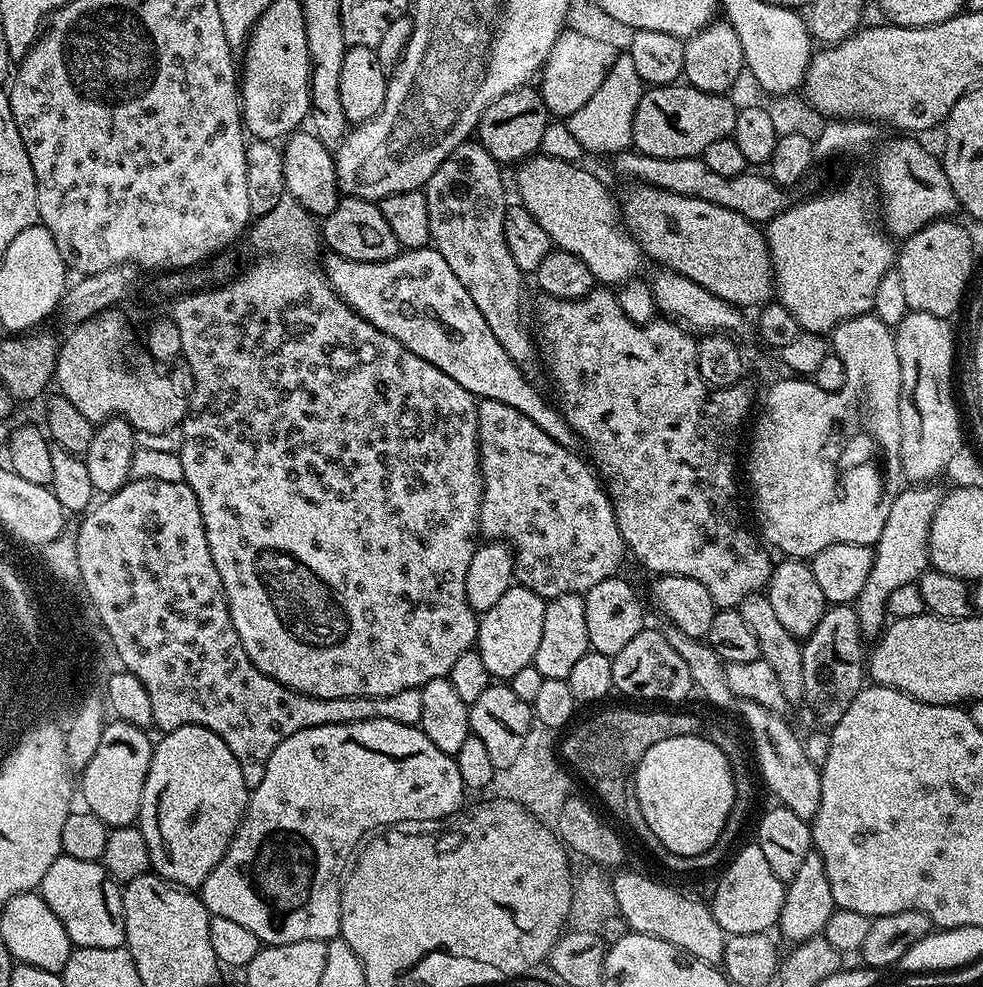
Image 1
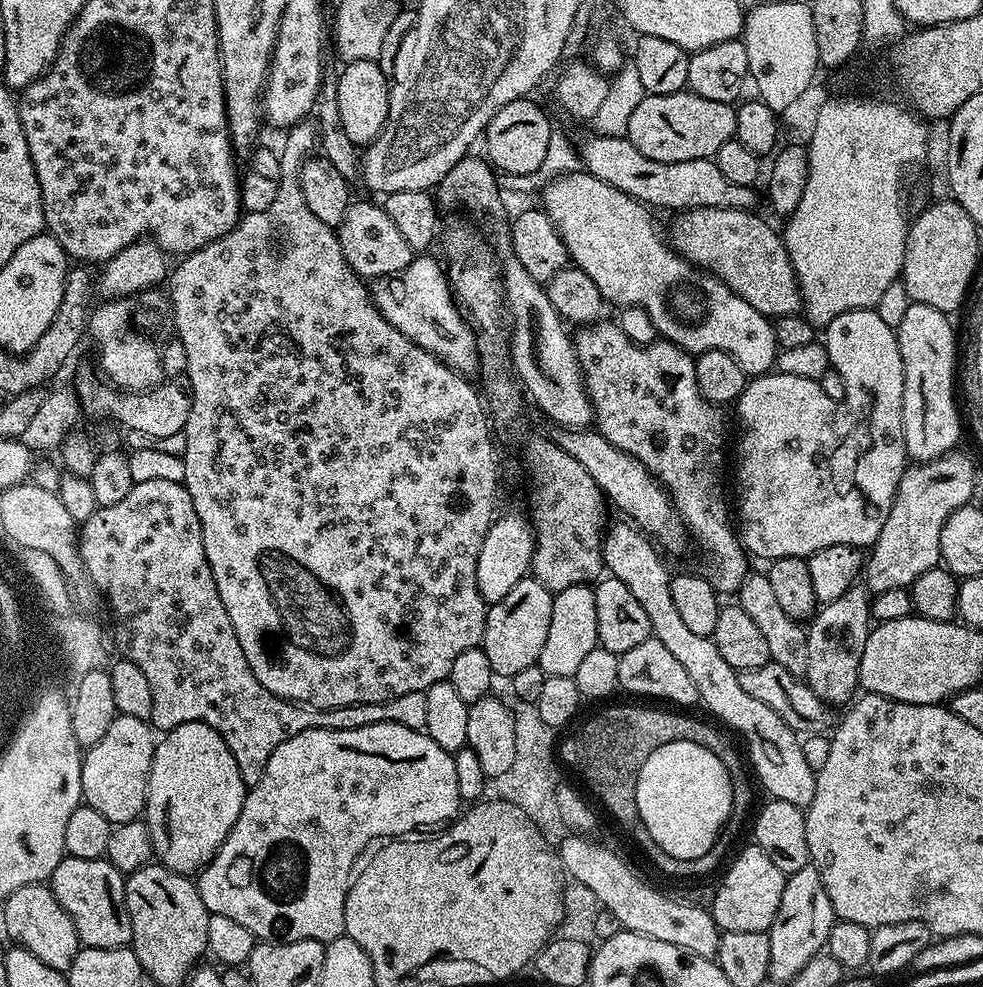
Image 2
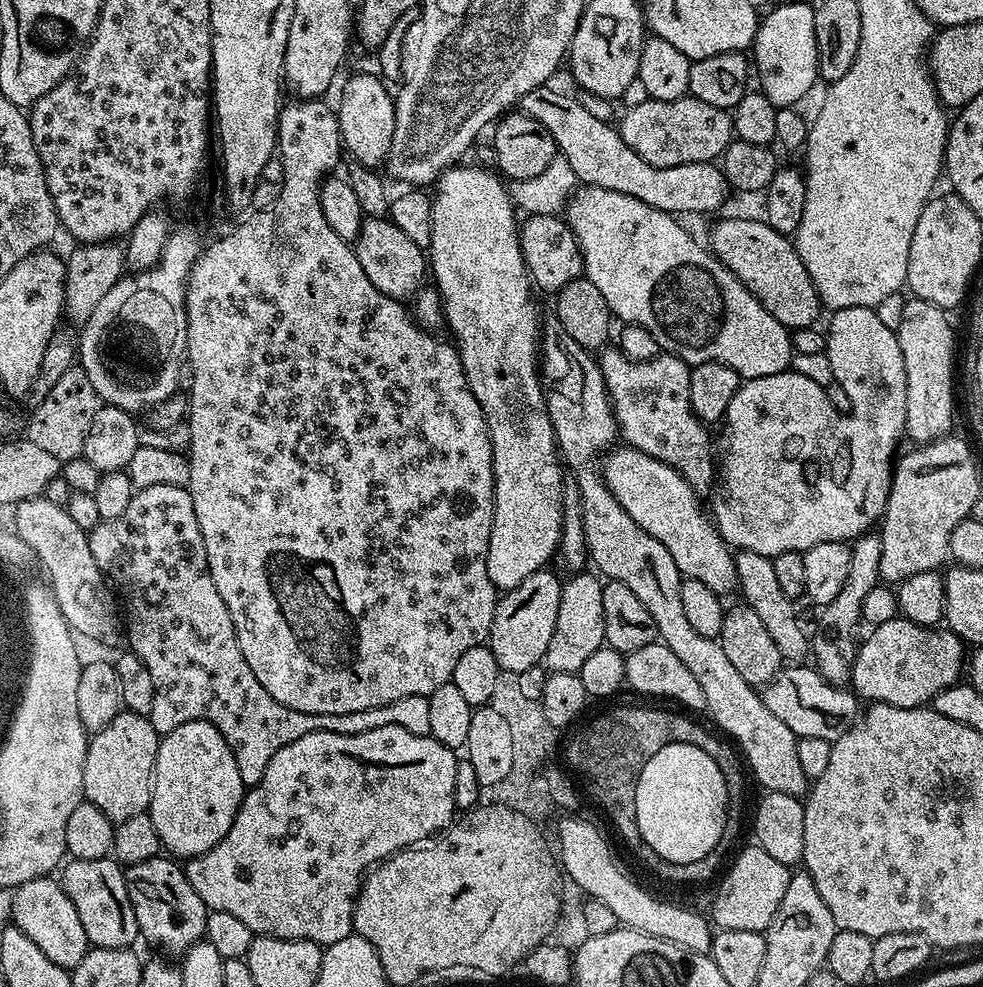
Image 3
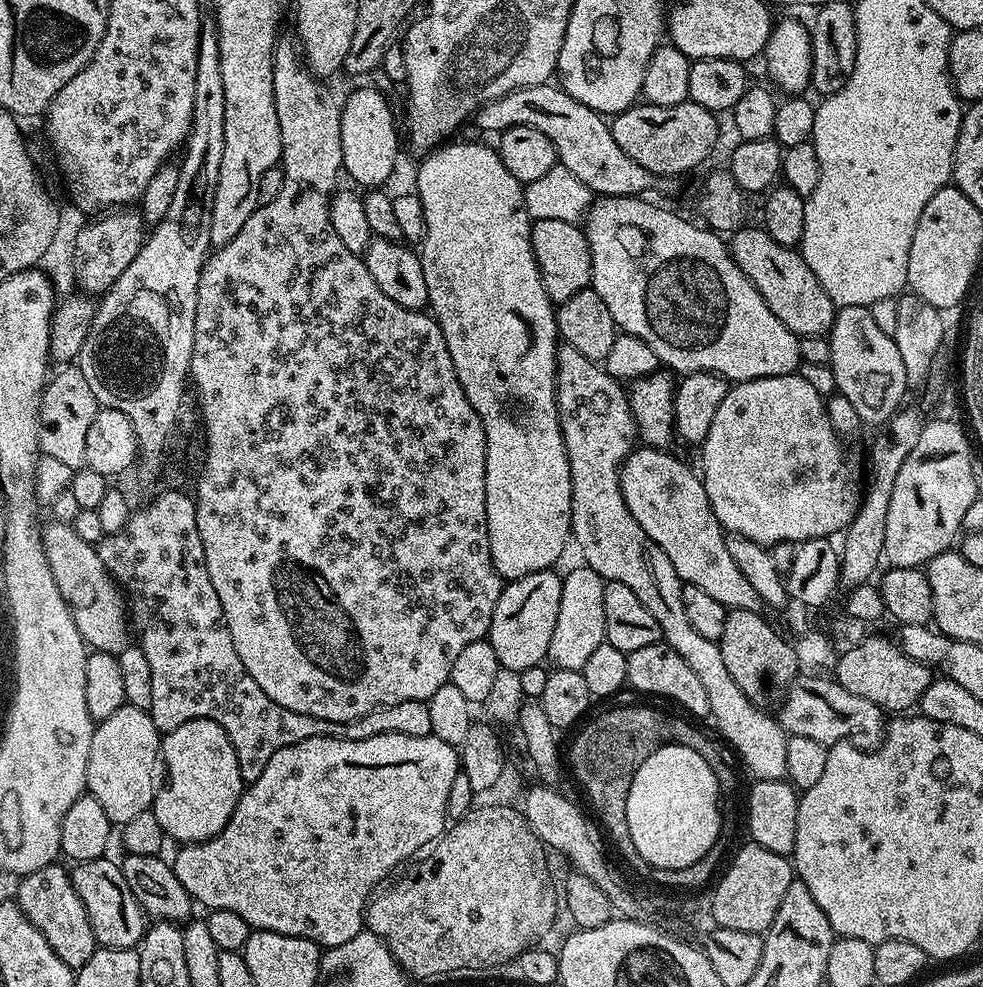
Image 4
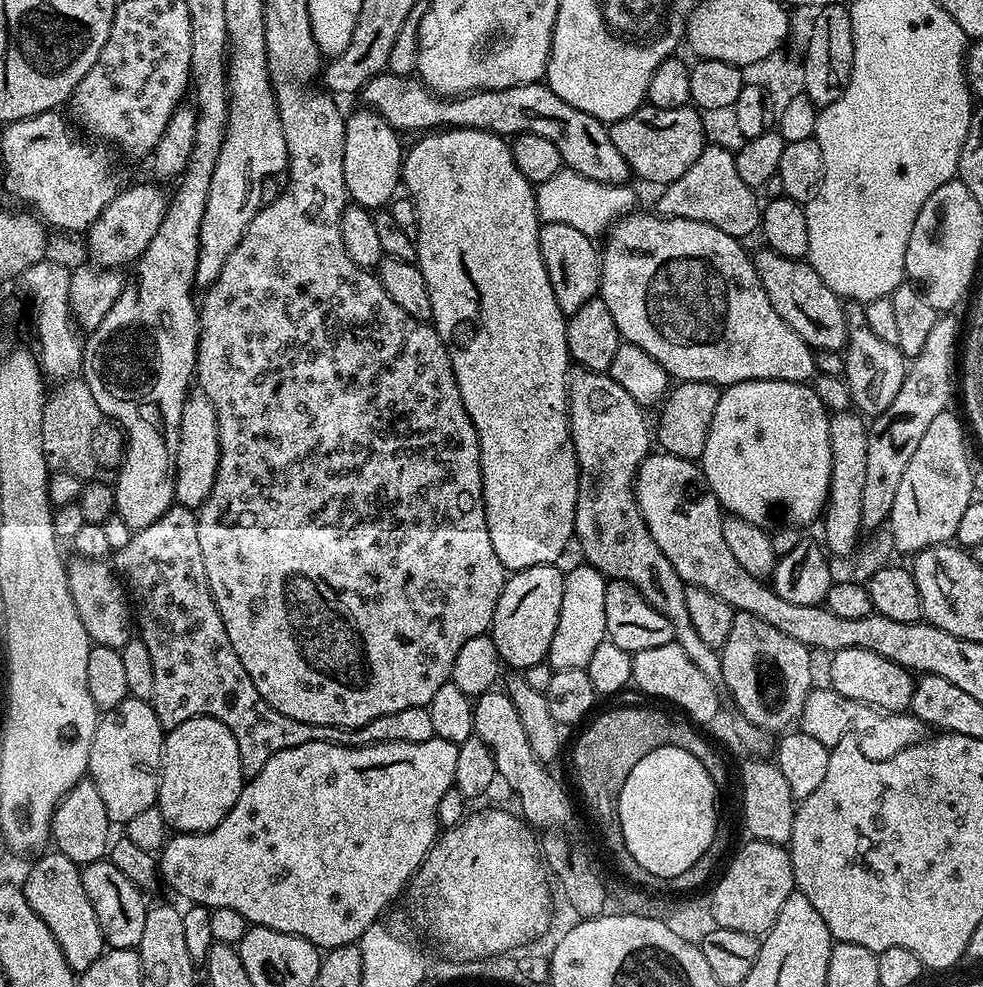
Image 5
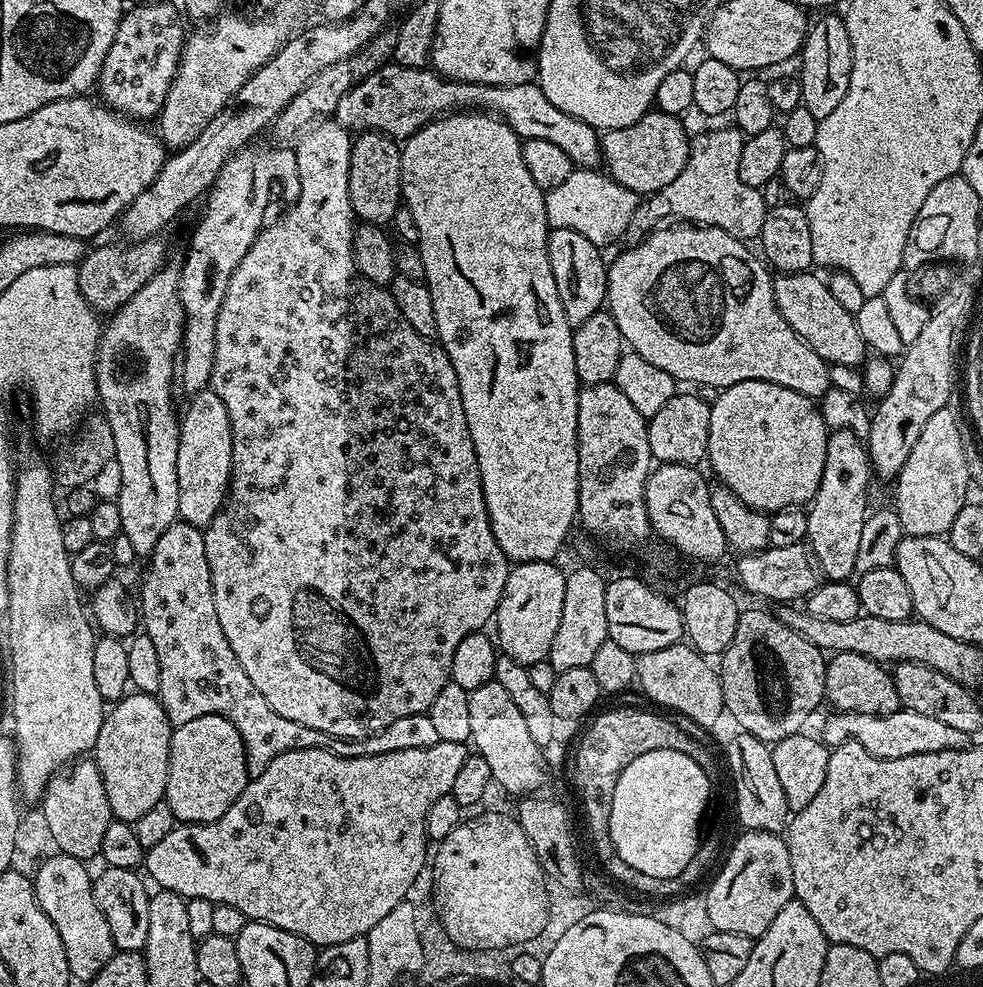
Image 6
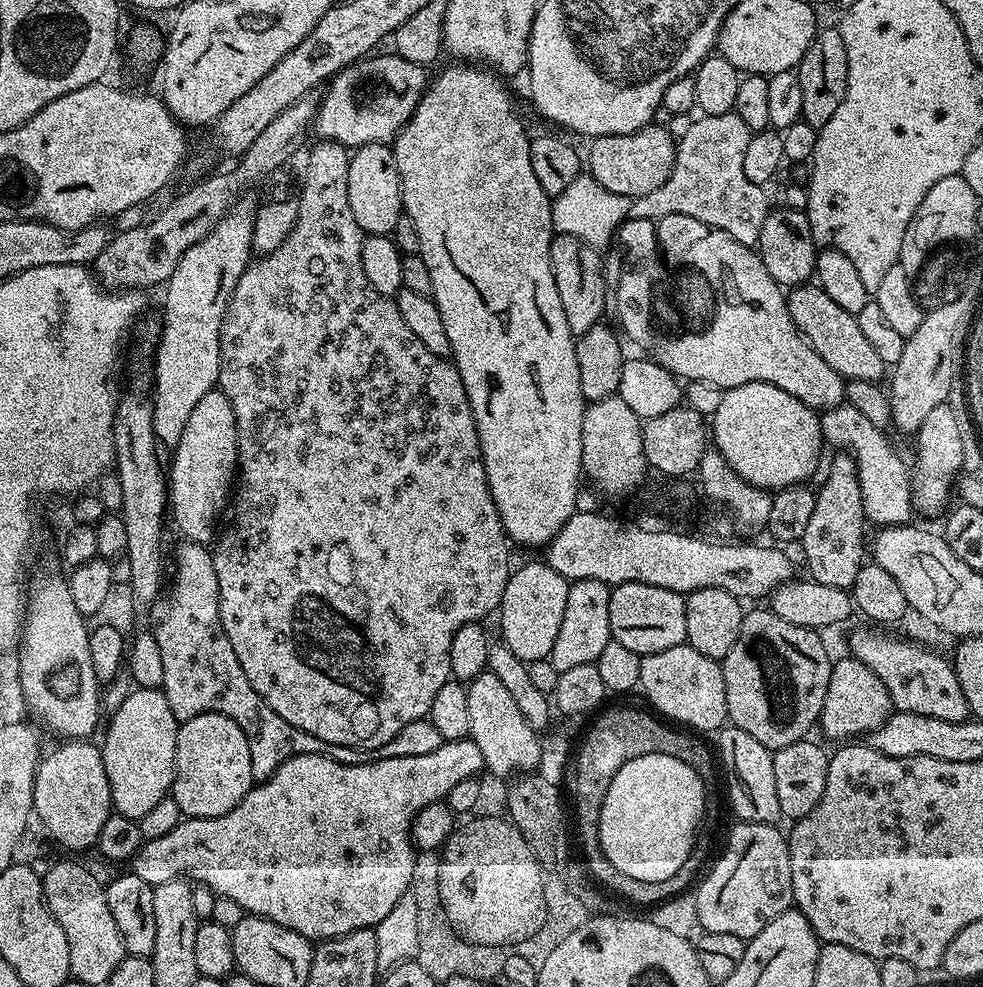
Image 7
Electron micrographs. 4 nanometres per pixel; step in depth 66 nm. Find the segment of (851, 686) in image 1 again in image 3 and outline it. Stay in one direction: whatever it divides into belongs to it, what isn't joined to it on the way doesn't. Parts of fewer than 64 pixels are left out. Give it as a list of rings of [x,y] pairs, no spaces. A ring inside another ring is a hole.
[[[879,531],[865,532],[863,536],[851,541],[850,568],[846,573],[846,582],[842,582],[842,590],[834,597],[834,602],[823,605],[819,609],[820,621],[816,624],[816,633],[810,636],[810,656],[814,667],[827,684],[844,686],[851,681],[852,663],[856,657],[858,635],[856,627],[861,627],[860,611],[862,601],[874,586],[881,583],[880,562],[882,560],[882,542]]]

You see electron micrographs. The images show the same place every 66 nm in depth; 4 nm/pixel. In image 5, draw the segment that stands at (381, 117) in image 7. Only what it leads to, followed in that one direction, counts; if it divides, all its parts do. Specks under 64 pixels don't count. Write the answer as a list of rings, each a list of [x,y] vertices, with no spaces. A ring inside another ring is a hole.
[[[385,70],[364,85],[363,96],[368,103],[365,105],[400,134],[424,134],[445,126],[477,128],[505,138],[515,138],[521,132],[529,132],[554,142],[554,146],[558,146],[563,167],[582,174],[582,178],[622,185],[627,185],[630,180],[626,158],[618,154],[618,146],[614,146],[605,121],[562,102],[562,98],[558,98],[558,94],[554,94],[554,90],[550,90],[544,82],[468,92],[464,96],[440,96],[415,75],[399,76]]]

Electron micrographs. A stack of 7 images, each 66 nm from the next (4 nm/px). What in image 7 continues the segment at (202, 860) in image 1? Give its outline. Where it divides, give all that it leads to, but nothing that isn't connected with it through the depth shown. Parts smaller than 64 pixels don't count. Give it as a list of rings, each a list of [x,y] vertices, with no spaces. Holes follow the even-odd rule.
[[[207,712],[183,721],[176,730],[176,777],[171,795],[181,813],[191,818],[214,818],[234,810],[254,786],[250,770],[250,746],[242,726],[226,714]]]

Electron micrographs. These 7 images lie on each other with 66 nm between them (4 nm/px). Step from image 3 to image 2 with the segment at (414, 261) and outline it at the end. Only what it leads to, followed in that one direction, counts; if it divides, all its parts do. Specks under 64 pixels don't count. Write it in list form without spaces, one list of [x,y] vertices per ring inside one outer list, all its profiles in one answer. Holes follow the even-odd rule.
[[[368,200],[349,203],[346,218],[342,218],[338,229],[342,254],[357,276],[361,278],[387,278],[401,272],[412,259],[414,253],[410,242],[402,238],[402,233],[394,226],[390,214],[379,204]]]

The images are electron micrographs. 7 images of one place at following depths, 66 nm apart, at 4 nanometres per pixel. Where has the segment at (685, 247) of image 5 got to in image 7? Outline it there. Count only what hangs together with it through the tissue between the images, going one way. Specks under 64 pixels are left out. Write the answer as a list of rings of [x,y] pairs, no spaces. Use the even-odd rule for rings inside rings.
[[[675,212],[672,215],[661,216],[657,221],[656,234],[658,238],[659,251],[661,257],[664,256],[666,270],[668,272],[668,292],[672,296],[682,295],[688,284],[688,302],[682,298],[678,302],[678,308],[656,308],[652,312],[652,280],[644,272],[627,272],[621,271],[620,280],[614,286],[614,304],[616,300],[616,316],[620,319],[619,327],[624,327],[623,335],[633,340],[636,344],[645,344],[649,348],[651,359],[655,360],[666,370],[670,370],[681,381],[687,380],[701,380],[704,384],[713,384],[719,390],[727,390],[729,388],[737,388],[743,384],[750,382],[766,382],[778,386],[782,390],[786,390],[786,394],[794,394],[794,398],[798,398],[798,402],[802,402],[806,407],[813,410],[827,410],[829,408],[836,408],[839,404],[845,403],[844,385],[846,383],[844,377],[840,376],[834,370],[830,370],[830,366],[826,366],[826,362],[822,362],[820,355],[814,351],[807,340],[800,335],[800,332],[794,326],[794,322],[790,318],[790,310],[788,309],[788,302],[785,293],[782,291],[781,285],[774,282],[774,278],[770,278],[770,274],[766,270],[766,266],[760,260],[759,255],[749,245],[738,242],[730,234],[725,232],[718,232],[716,229],[711,229],[708,225],[699,222],[698,219],[692,218],[689,215],[678,214]],[[652,318],[656,322],[681,322],[680,333],[677,336],[659,336],[658,333],[652,329]]]

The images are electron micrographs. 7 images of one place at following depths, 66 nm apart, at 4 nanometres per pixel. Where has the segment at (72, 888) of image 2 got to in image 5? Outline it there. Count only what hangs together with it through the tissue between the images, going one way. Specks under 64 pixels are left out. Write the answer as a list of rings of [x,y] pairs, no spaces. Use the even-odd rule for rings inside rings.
[[[108,858],[83,865],[80,877],[82,886],[86,886],[86,898],[90,898],[94,914],[98,914],[98,926],[102,926],[105,945],[108,948],[139,949],[149,910],[149,905],[144,904],[145,893]]]

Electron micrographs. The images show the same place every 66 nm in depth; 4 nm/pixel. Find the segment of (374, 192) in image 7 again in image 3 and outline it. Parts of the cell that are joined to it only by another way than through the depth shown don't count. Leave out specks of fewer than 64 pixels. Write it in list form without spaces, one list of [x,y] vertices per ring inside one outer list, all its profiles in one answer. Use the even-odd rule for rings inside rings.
[[[360,72],[344,84],[340,92],[340,108],[335,109],[336,119],[340,121],[340,139],[343,147],[352,155],[351,159],[358,164],[376,170],[385,163],[394,138],[396,121],[396,102],[393,93],[388,93],[389,85],[379,75],[371,76]]]

